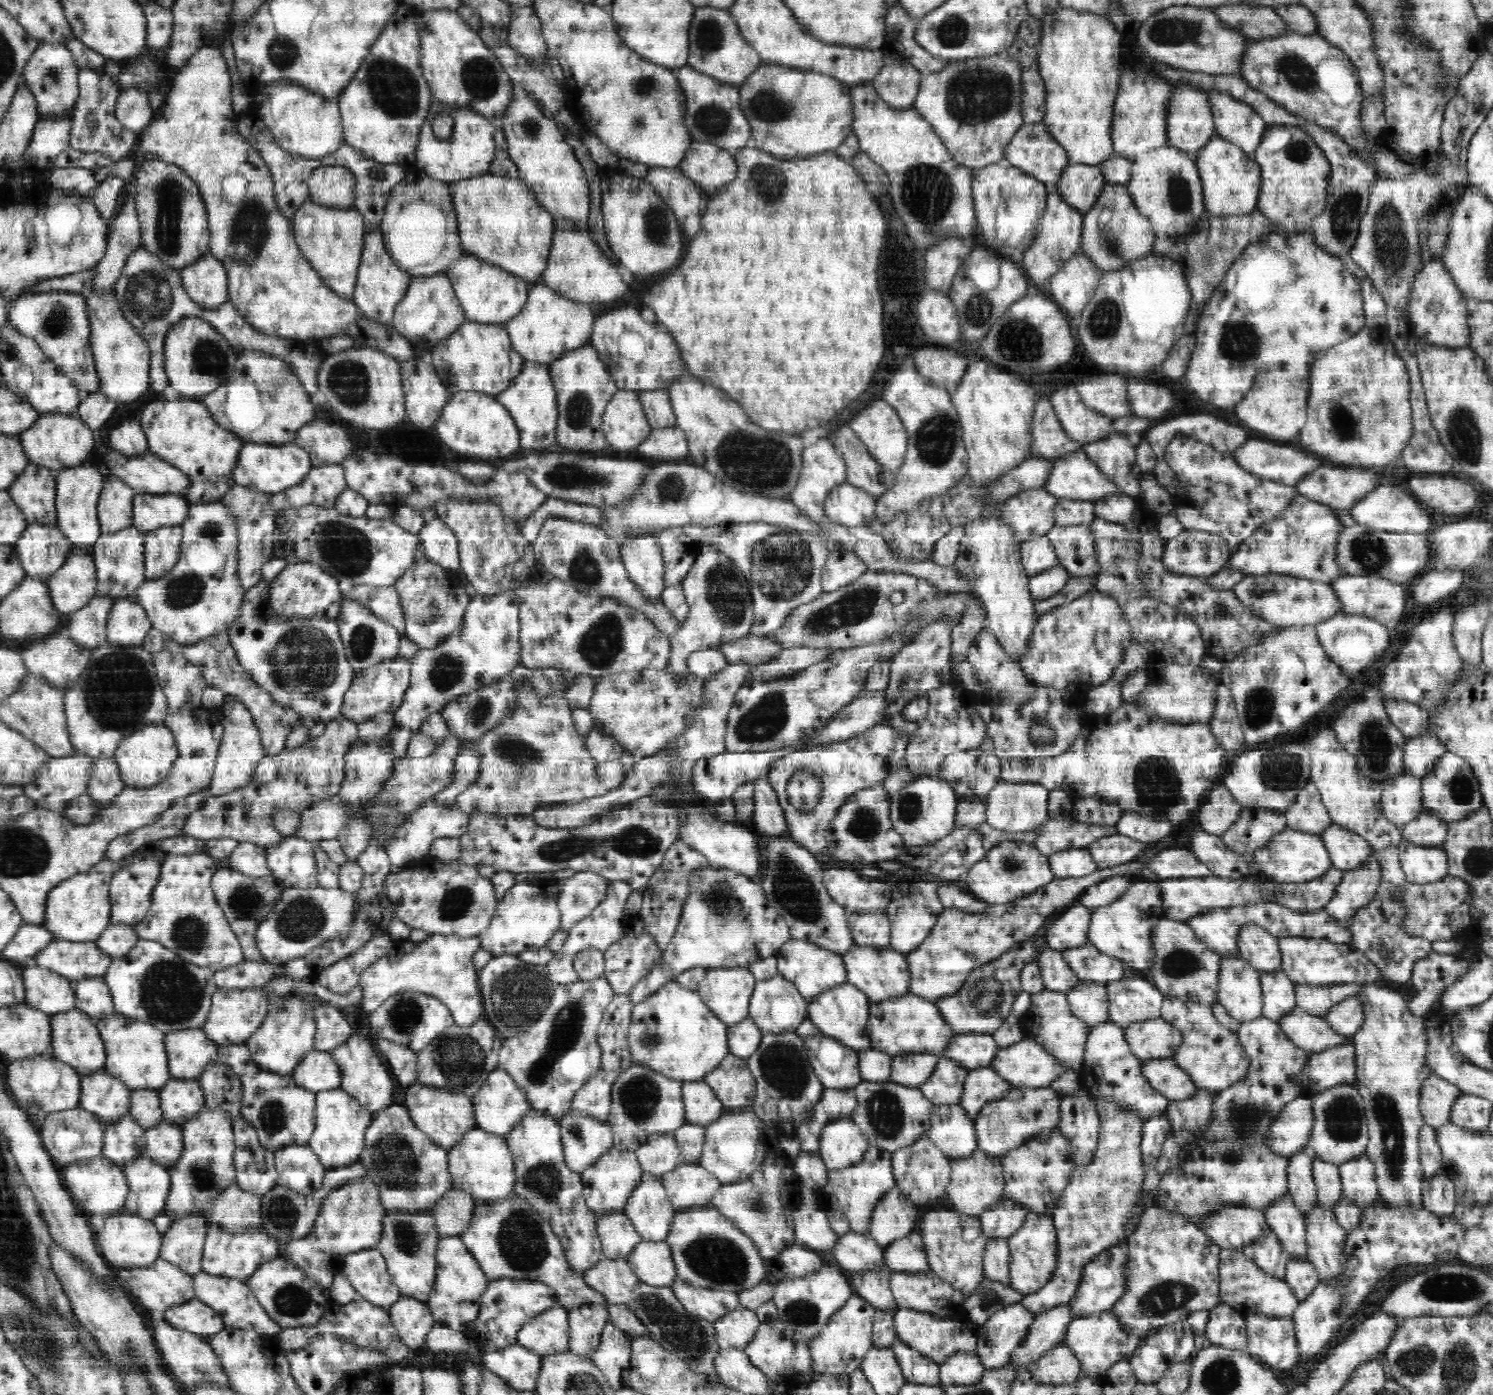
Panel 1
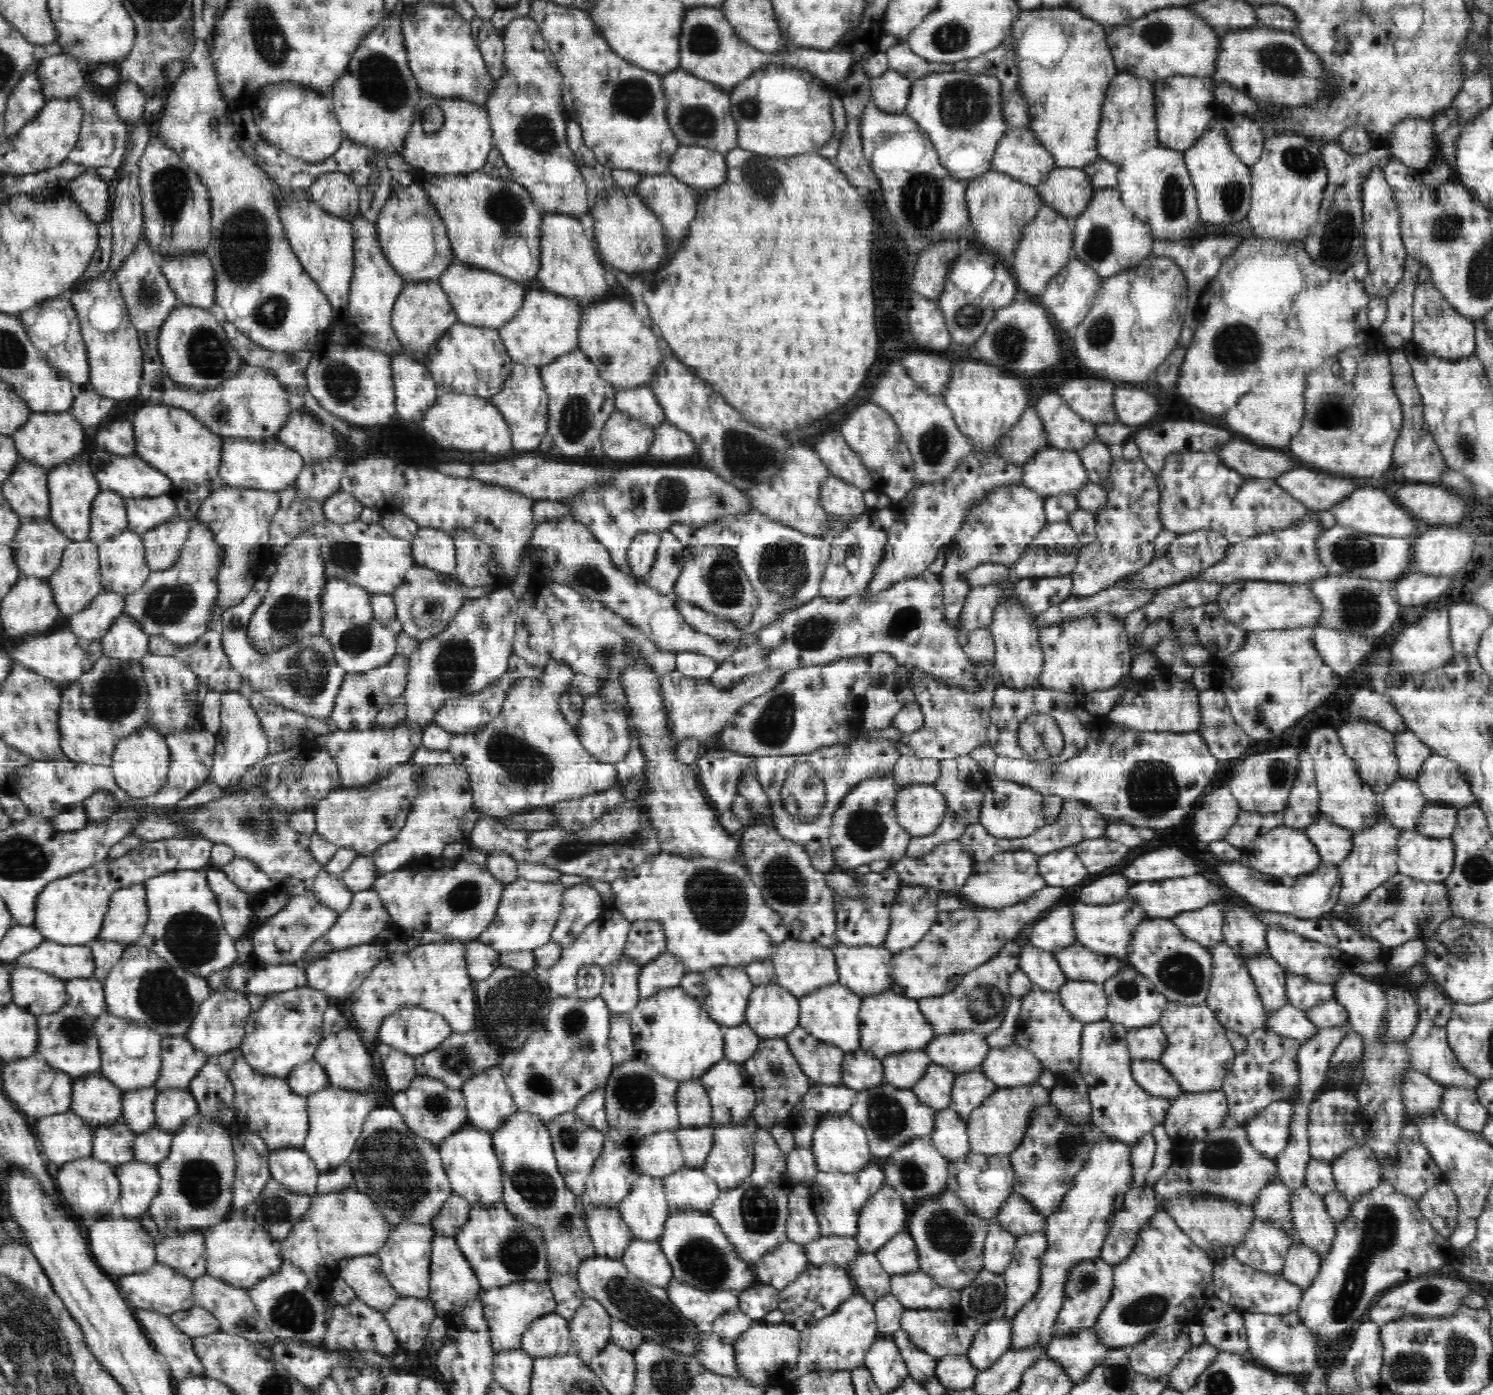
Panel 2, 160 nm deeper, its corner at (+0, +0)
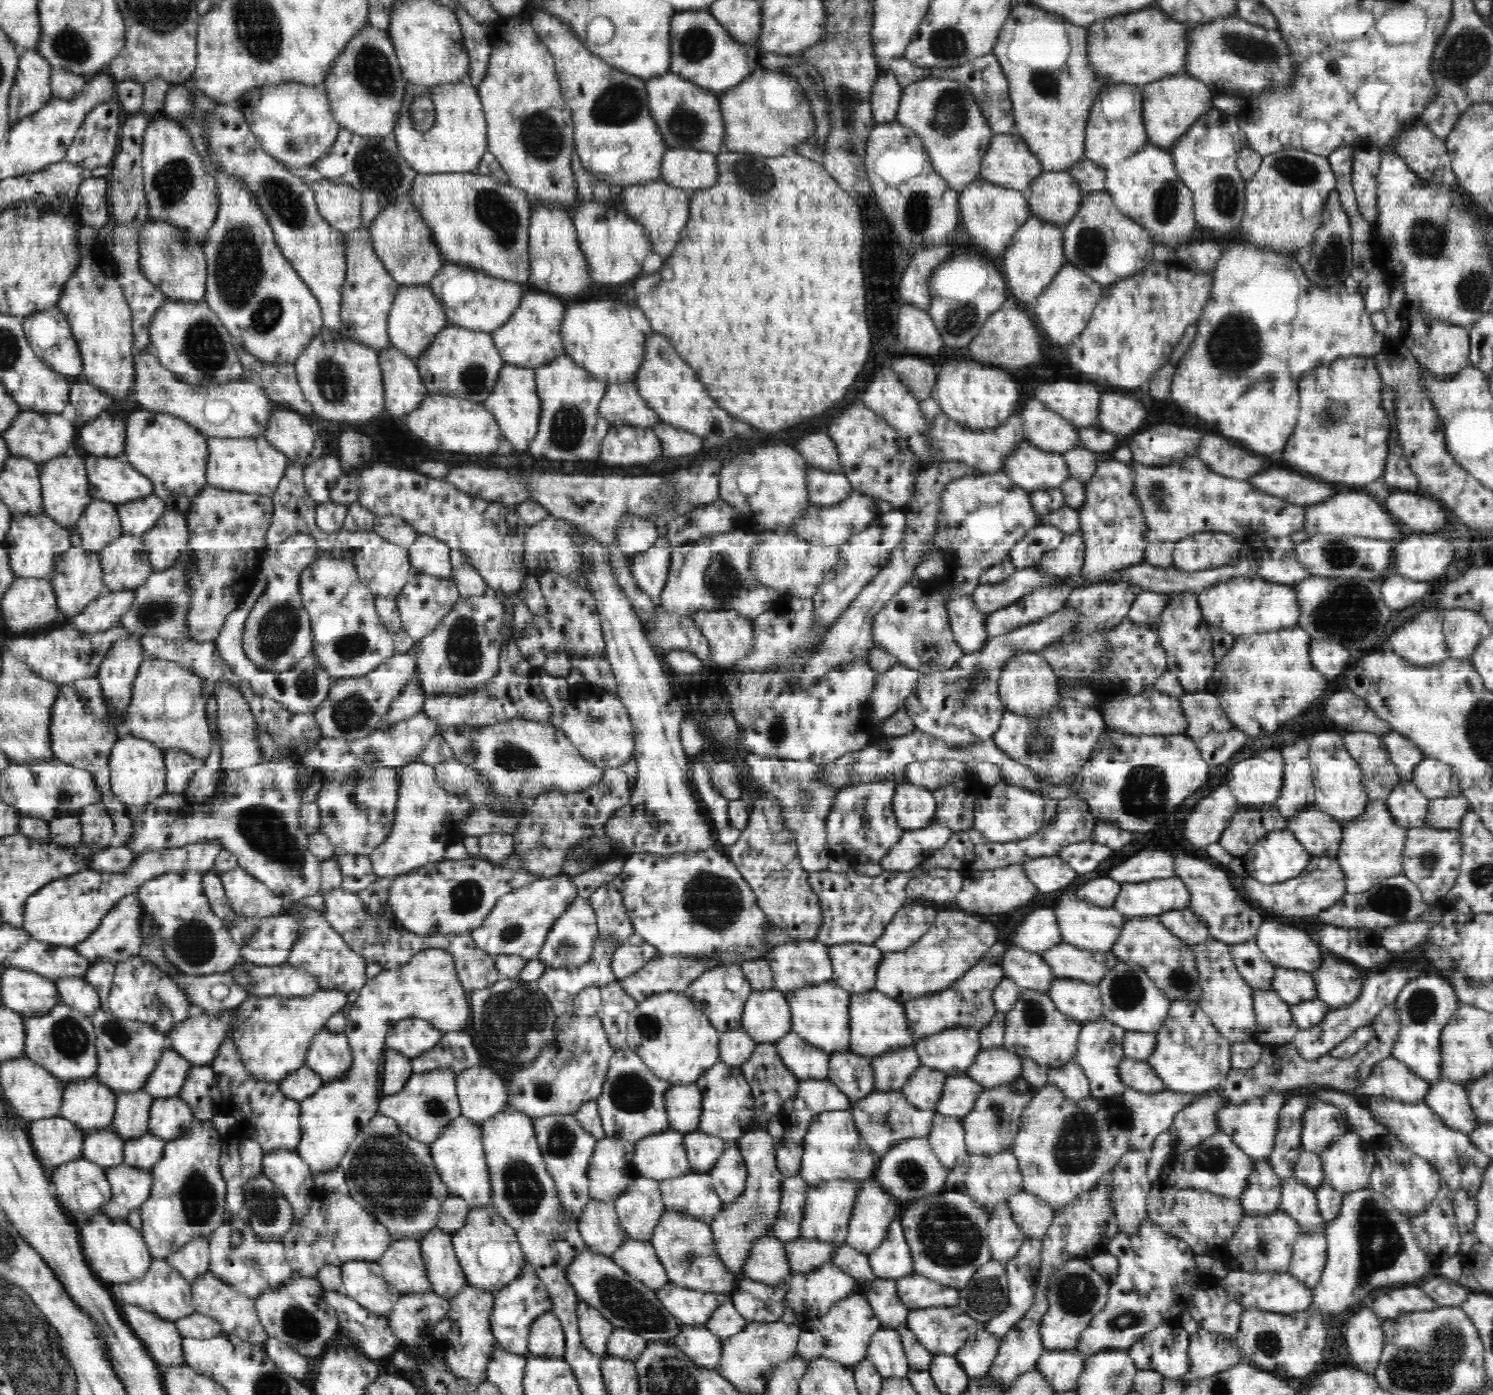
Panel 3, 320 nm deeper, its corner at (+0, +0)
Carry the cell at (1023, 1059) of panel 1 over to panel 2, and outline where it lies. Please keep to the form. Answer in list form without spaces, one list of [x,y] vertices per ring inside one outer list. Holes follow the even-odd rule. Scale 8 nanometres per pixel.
[[[1014,1044],[988,1051],[978,1070],[998,1087],[1006,1088],[1037,1083],[1046,1069],[1033,1052]]]

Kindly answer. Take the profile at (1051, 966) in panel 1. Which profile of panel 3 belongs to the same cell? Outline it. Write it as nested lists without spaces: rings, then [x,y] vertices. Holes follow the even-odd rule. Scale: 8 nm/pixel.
[[[1011,947],[1002,957],[1003,978],[1009,978],[1022,989],[1046,992],[1053,983],[1052,969],[1040,953]]]

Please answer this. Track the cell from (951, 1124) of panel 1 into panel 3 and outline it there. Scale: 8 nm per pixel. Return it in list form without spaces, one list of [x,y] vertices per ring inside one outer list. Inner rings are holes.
[[[935,1113],[927,1140],[932,1152],[948,1169],[966,1161],[969,1156],[965,1146],[965,1128],[959,1117]]]

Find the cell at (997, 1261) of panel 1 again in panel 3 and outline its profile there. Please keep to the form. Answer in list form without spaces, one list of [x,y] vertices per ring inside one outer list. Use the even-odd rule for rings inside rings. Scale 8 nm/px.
[[[1008,1202],[997,1204],[989,1218],[989,1245],[992,1259],[1002,1263],[1016,1256],[1028,1237],[1018,1228]]]

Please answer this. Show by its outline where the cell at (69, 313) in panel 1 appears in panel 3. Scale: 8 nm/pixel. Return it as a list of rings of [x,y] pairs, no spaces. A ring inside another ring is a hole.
[[[57,305],[26,317],[23,322],[23,331],[27,341],[33,350],[36,351],[37,357],[44,361],[52,370],[55,370],[70,381],[81,379],[83,371],[81,352],[75,338],[72,336],[68,320],[62,315]]]

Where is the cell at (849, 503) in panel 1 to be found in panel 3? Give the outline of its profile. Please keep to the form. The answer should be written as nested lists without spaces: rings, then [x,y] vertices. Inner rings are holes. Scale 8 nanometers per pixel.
[[[810,467],[806,477],[809,502],[819,507],[829,507],[844,500],[853,490],[843,472],[825,471]]]

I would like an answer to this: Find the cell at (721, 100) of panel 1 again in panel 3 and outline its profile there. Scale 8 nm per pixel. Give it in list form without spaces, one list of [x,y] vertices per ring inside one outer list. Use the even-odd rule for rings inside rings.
[[[673,73],[653,77],[645,82],[650,101],[650,116],[656,121],[666,146],[688,148],[720,154],[725,139],[725,124],[719,96]]]

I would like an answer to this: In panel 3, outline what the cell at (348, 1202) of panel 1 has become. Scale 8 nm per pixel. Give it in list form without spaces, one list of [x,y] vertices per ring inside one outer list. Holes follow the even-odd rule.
[[[338,1191],[324,1199],[314,1199],[300,1220],[293,1220],[290,1230],[282,1237],[285,1257],[298,1275],[316,1278],[318,1271],[326,1265],[341,1267],[352,1260],[379,1262],[393,1238],[366,1209],[349,1194]]]

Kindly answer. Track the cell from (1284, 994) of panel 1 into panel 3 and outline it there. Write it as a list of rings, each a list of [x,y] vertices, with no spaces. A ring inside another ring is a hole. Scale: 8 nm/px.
[[[1255,941],[1229,947],[1238,972],[1253,990],[1270,990],[1276,965],[1267,959]]]

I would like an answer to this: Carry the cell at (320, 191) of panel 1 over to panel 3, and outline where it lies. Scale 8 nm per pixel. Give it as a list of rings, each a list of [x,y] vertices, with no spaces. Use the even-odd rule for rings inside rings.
[[[323,179],[311,185],[321,217],[345,236],[364,224],[361,219],[362,195],[348,184]]]

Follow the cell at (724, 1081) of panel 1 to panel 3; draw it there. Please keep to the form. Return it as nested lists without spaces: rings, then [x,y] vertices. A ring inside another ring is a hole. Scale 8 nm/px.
[[[719,1061],[695,1085],[702,1093],[702,1114],[697,1131],[728,1142],[736,1141],[758,1127],[752,1091],[738,1066],[729,1066]]]

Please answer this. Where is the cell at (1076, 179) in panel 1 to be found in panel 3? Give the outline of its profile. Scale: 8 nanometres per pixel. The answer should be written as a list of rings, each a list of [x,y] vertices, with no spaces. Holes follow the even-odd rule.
[[[1065,171],[1042,172],[1025,190],[1030,216],[1050,224],[1067,225],[1084,196],[1077,180]]]

